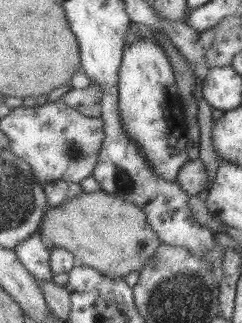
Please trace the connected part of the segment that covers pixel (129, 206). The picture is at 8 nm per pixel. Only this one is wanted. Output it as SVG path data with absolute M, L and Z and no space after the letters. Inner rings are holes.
M100 190L82 191L73 199L65 200L57 205L49 205L43 212L38 233L42 238L52 242L52 246L66 249L74 256L77 264L93 268L98 273L108 277L122 277L133 270L139 270L160 242L140 207Z

